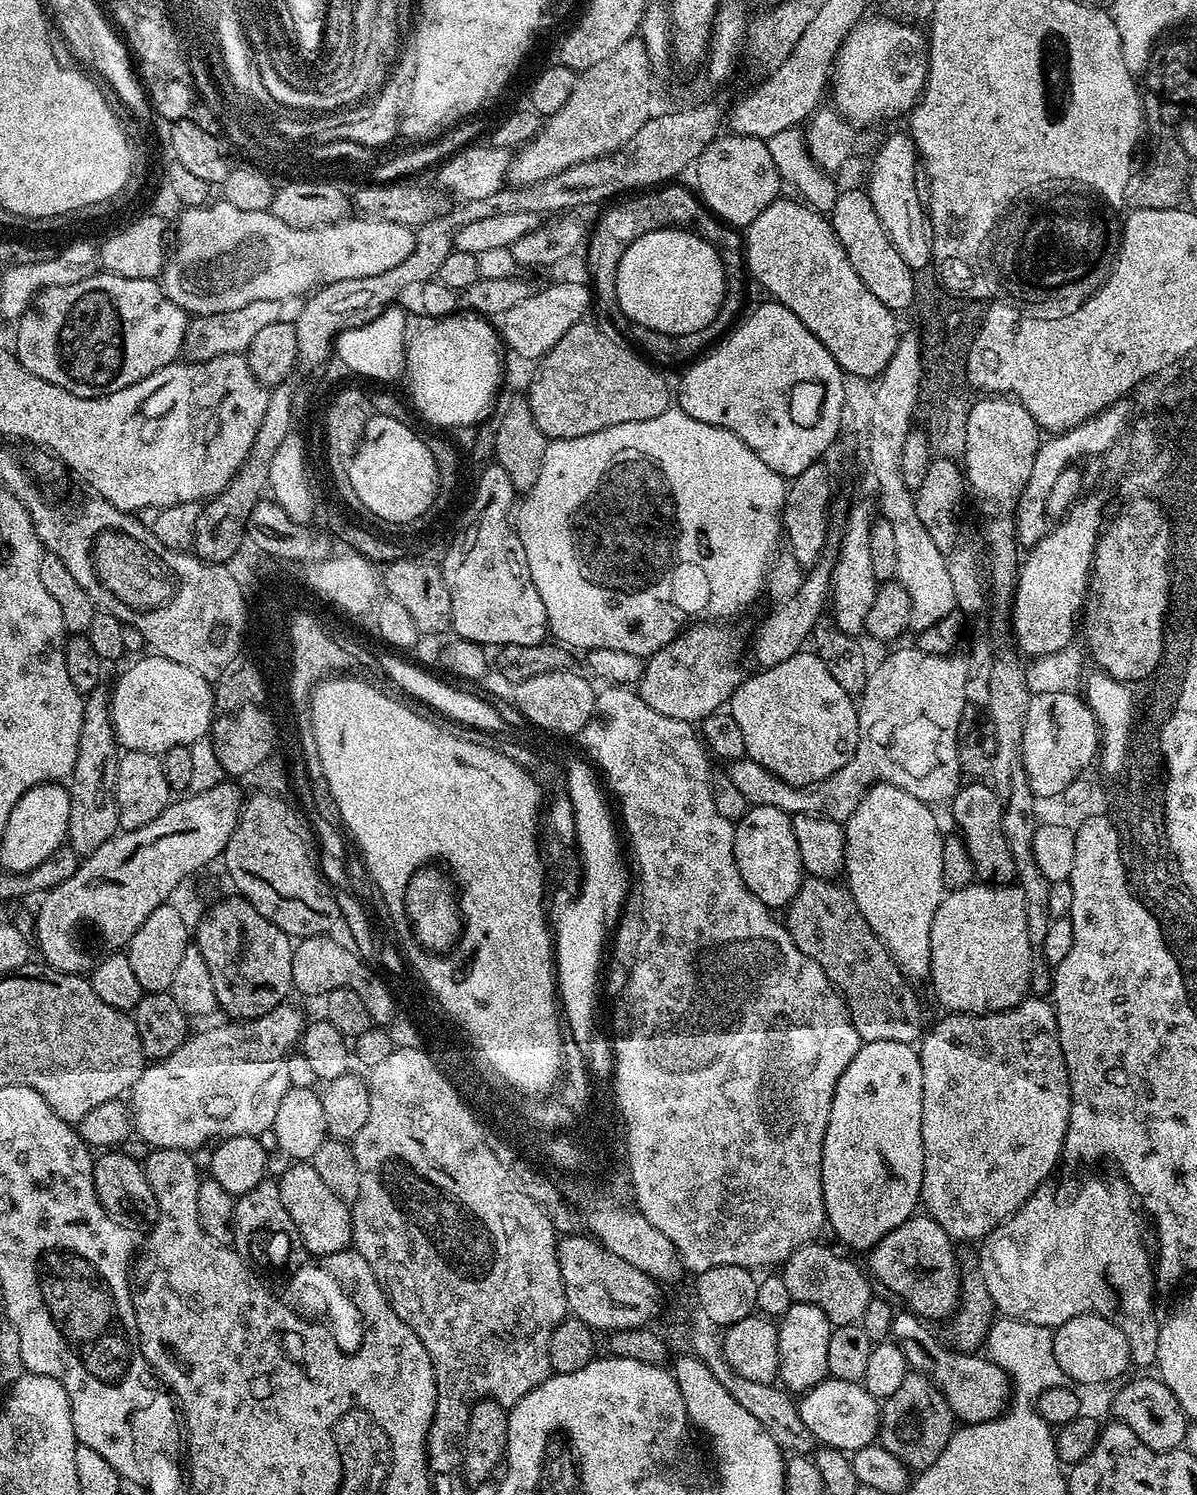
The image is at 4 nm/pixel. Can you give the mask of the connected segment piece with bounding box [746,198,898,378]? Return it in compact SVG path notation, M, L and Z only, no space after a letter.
M777 198L746 229L748 268L775 303L786 306L830 350L849 377L879 377L894 358L897 313L882 306L854 274L827 215L799 199Z

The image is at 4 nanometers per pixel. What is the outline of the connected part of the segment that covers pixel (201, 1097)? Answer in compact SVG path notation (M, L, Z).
M288 1002L279 1004L274 1010L270 1010L253 1020L224 1022L228 1024L220 1024L217 1028L208 1028L205 1032L193 1031L168 1057L162 1057L158 1062L149 1063L145 1067L142 1078L138 1078L138 1082L132 1087L130 1093L130 1111L135 1135L148 1143L149 1149L169 1148L170 1150L182 1150L183 1152L192 1152L197 1150L196 1148L202 1147L207 1140L216 1142L226 1136L263 1137L265 1135L263 1132L267 1133L272 1127L274 1114L278 1114L278 1105L282 1103L282 1098L288 1093L288 1089L292 1087L290 1073L286 1070L288 1057L293 1049L299 1045L300 1037L304 1035L306 1027L306 1019L304 1020L303 1014L298 1009L291 1008L290 1005L291 1003Z

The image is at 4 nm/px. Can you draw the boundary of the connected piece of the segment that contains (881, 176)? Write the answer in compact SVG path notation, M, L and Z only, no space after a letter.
M907 131L892 132L881 142L872 160L866 191L870 202L874 202L874 214L878 214L882 230L886 230L890 242L894 242L894 250L898 250L913 273L920 274L927 264L929 267L933 263L933 259L926 204L922 199L921 185L920 188L916 185L916 172L918 176L918 153L911 135Z

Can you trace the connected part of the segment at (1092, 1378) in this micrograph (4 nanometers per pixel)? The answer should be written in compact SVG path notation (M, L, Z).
M1087 1312L1070 1318L1055 1329L1052 1353L1064 1376L1078 1386L1096 1386L1110 1382L1120 1377L1132 1364L1131 1346L1125 1332L1100 1313Z

